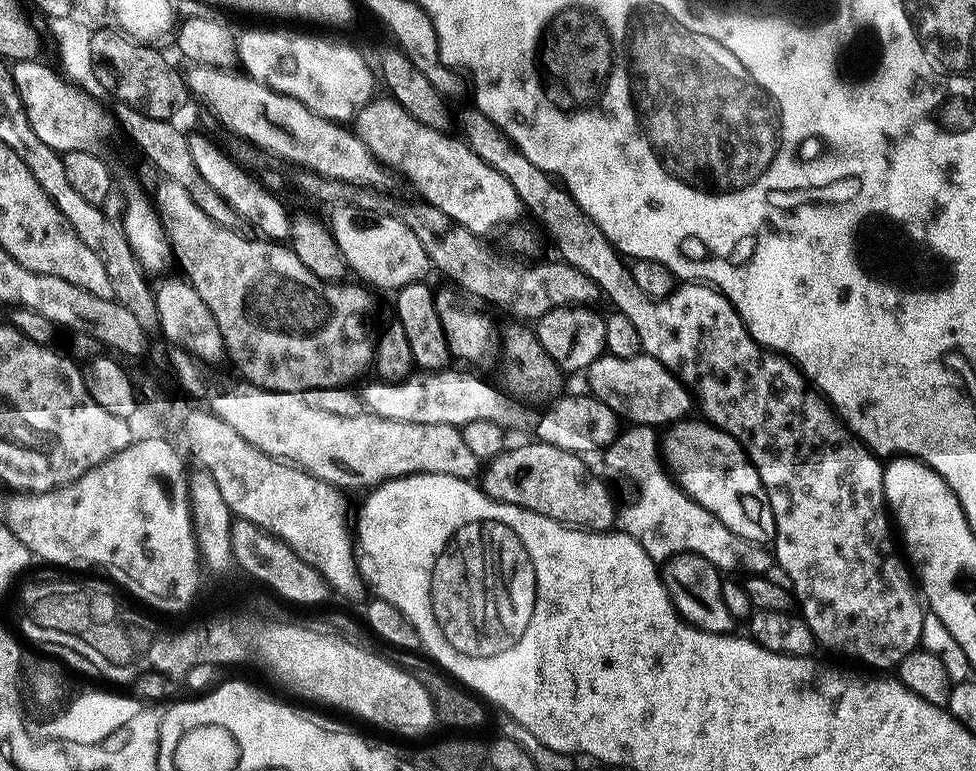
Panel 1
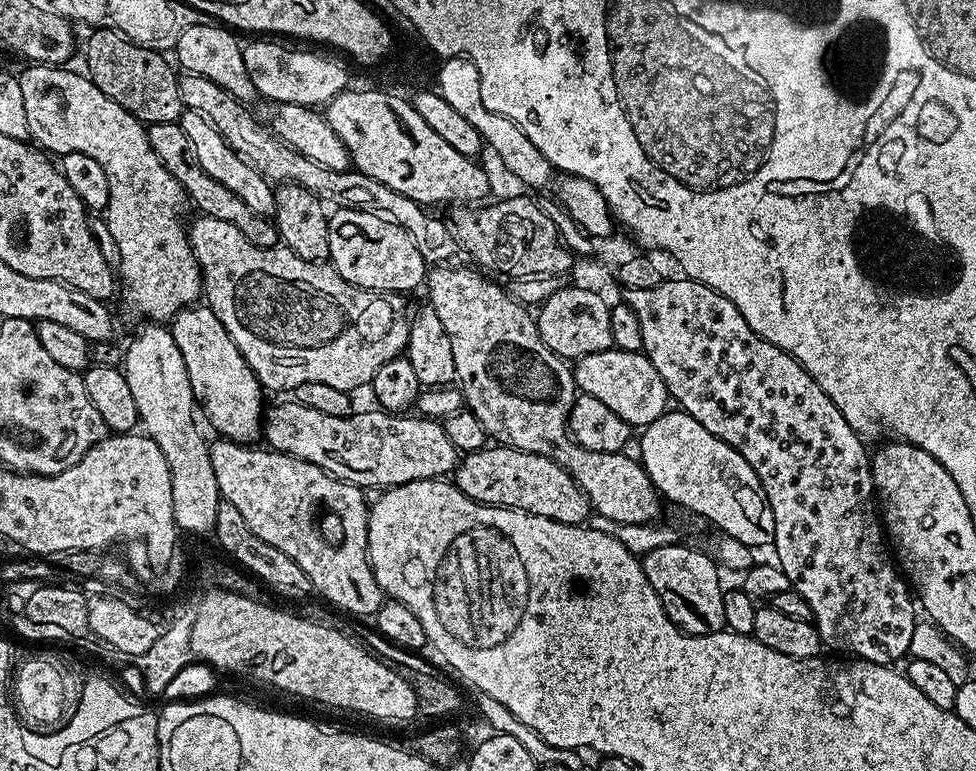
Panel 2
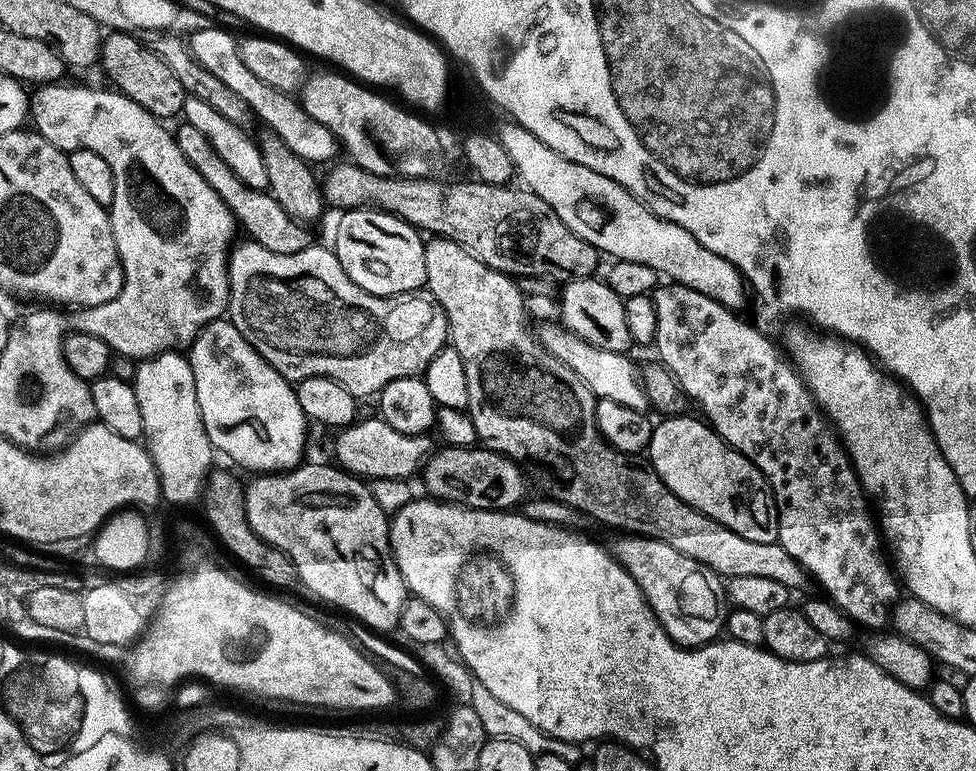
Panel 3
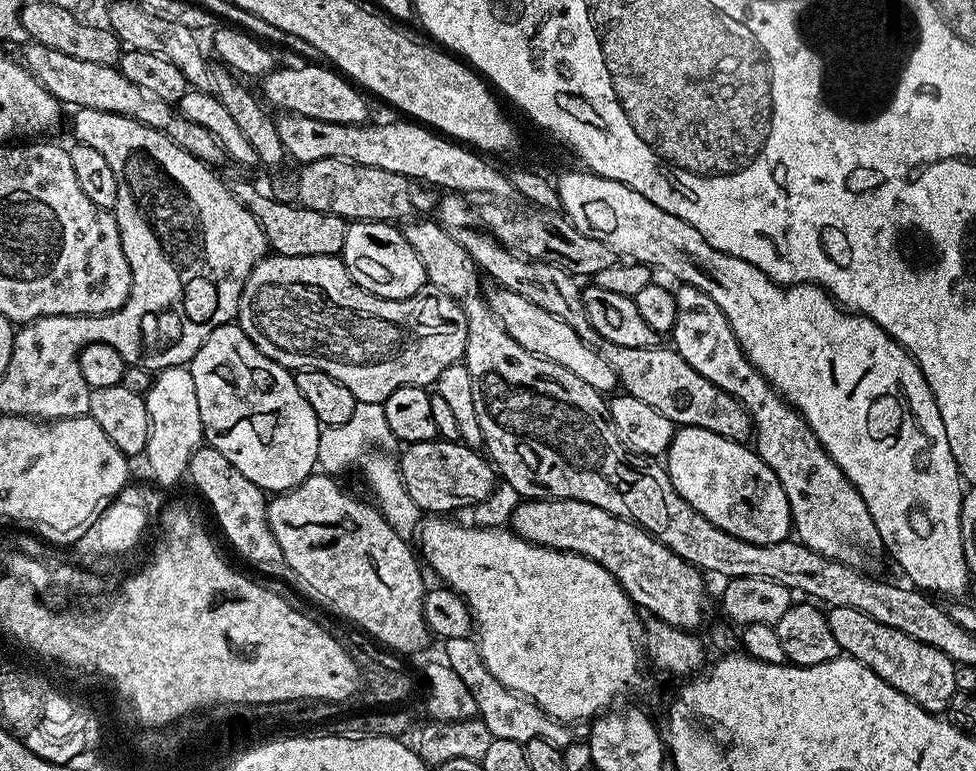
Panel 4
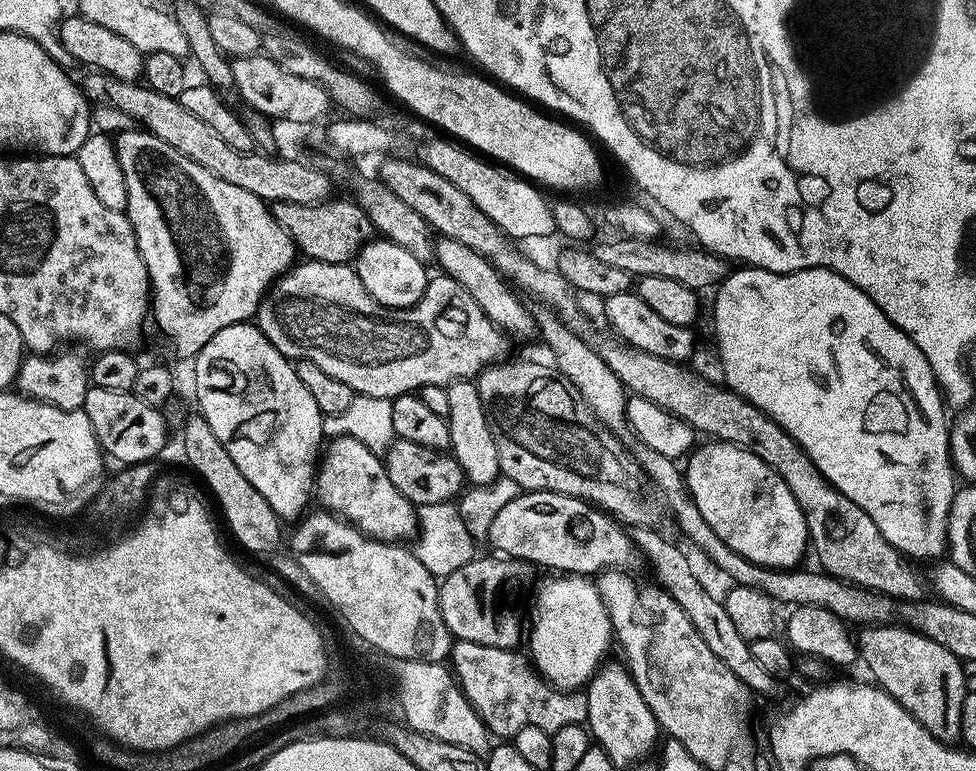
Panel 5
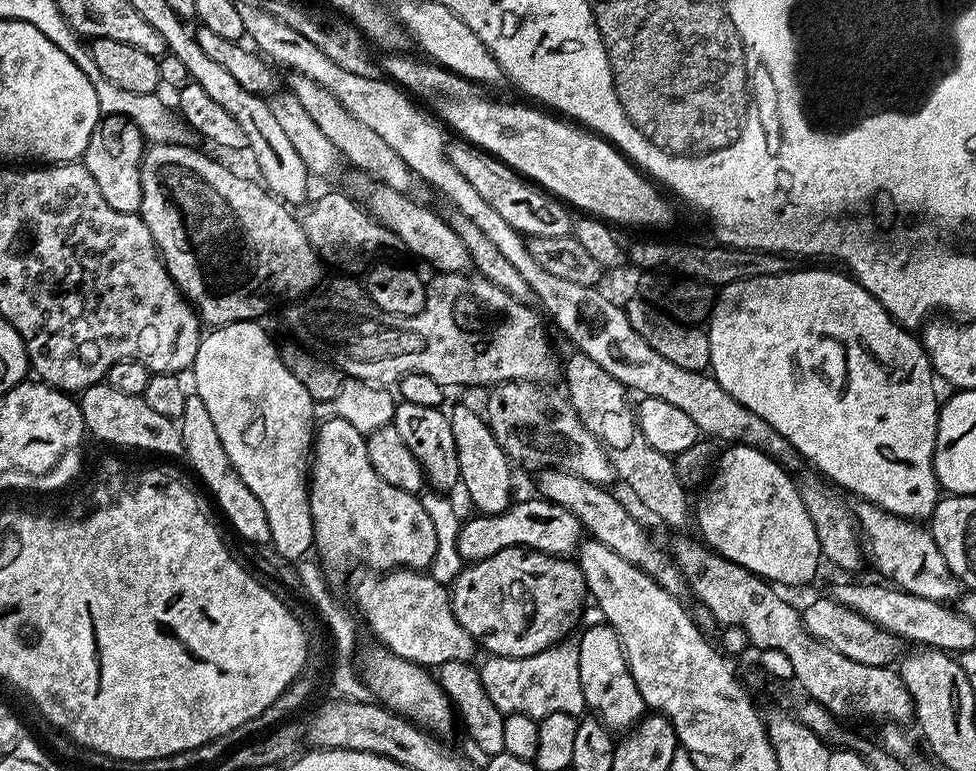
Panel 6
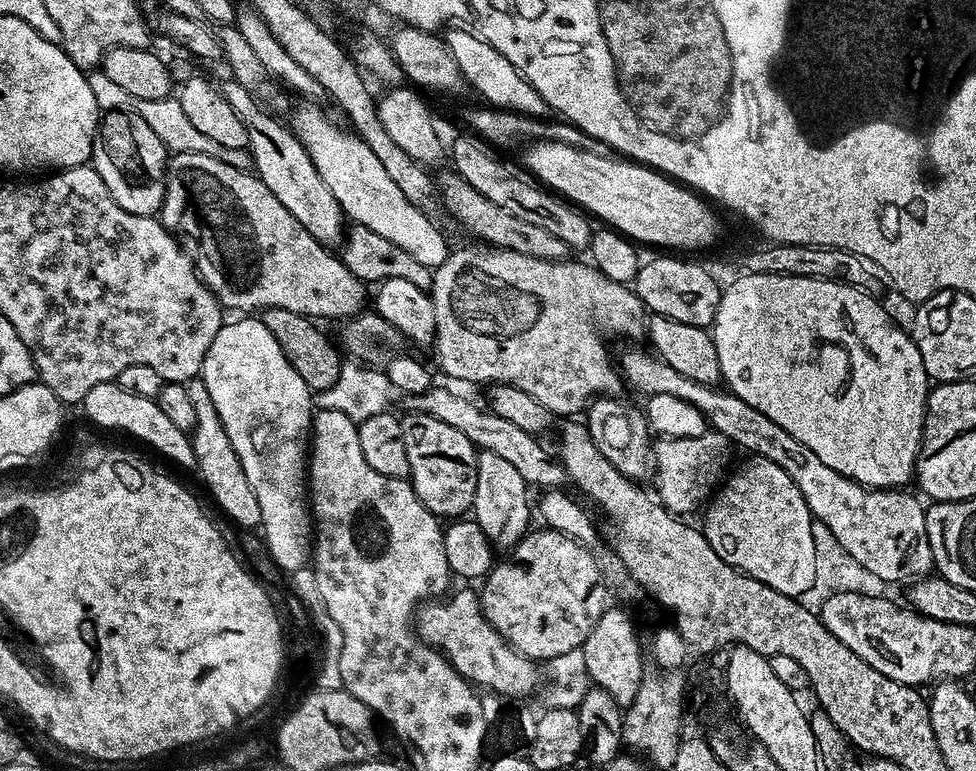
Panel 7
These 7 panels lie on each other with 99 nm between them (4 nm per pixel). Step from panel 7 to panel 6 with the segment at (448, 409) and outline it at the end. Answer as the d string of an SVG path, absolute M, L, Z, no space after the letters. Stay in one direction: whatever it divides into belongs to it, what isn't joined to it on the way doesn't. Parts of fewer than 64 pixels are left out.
M557 468L539 469L540 492L539 499L549 500L551 504L570 510L578 518L581 527L591 539L602 542L602 546L610 546L618 558L626 558L626 562L635 568L643 570L647 576L654 578L666 594L677 598L689 595L688 584L684 581L682 570L667 551L662 552L654 541L648 537L646 529L640 525L640 520L609 490L605 485L586 482L586 478L578 478L578 474L563 472Z

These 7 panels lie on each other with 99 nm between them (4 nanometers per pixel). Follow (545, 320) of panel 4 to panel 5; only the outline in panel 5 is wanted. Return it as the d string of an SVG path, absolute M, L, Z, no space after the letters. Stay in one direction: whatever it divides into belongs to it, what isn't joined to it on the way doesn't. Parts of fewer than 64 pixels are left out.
M440 236L434 244L434 260L435 263L440 263L439 271L445 276L454 278L454 282L458 282L458 286L462 286L462 290L466 290L466 294L470 294L470 298L474 298L474 302L478 302L484 313L505 333L513 337L537 335L535 315L524 309L523 302L519 300L521 297L513 291L509 281L500 275L500 271L490 261L482 258L482 254L474 254L470 246L462 246L462 242L454 242L450 238Z

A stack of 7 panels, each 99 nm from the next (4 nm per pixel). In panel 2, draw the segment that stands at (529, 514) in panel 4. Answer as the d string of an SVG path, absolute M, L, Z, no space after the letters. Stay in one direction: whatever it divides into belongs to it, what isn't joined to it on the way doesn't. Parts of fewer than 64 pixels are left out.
M682 542L659 546L642 556L646 578L650 586L654 586L654 594L658 594L666 614L691 636L725 631L726 613L722 610L722 602L726 588L720 585L721 569L717 561L709 553L708 556L696 548L687 548Z

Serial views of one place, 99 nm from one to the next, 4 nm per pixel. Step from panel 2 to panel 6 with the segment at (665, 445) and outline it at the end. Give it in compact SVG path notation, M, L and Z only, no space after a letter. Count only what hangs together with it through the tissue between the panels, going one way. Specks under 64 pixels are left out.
M732 444L725 448L728 449L721 456L719 453L718 463L703 489L705 492L700 505L694 508L694 524L700 527L703 543L722 558L750 570L773 585L810 583L822 565L822 557L818 534L814 534L814 522L810 522L810 514L806 514L797 481L792 481L784 473L783 463L773 460L766 452L745 444Z

